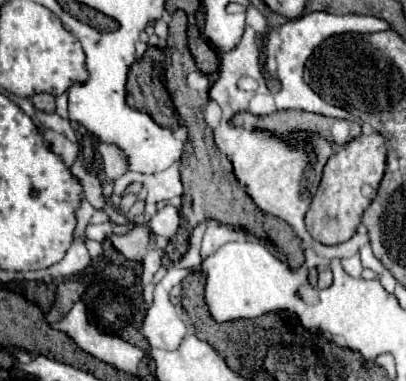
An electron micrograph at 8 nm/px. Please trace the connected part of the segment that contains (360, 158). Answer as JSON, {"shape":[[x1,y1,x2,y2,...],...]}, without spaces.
{"shape":[[374,132,370,136,358,136,352,142,340,146,324,166,324,182,312,198,306,214,306,228,310,236,322,244,342,244,350,240,362,220,364,210,376,196,380,180,386,168,386,140]]}

